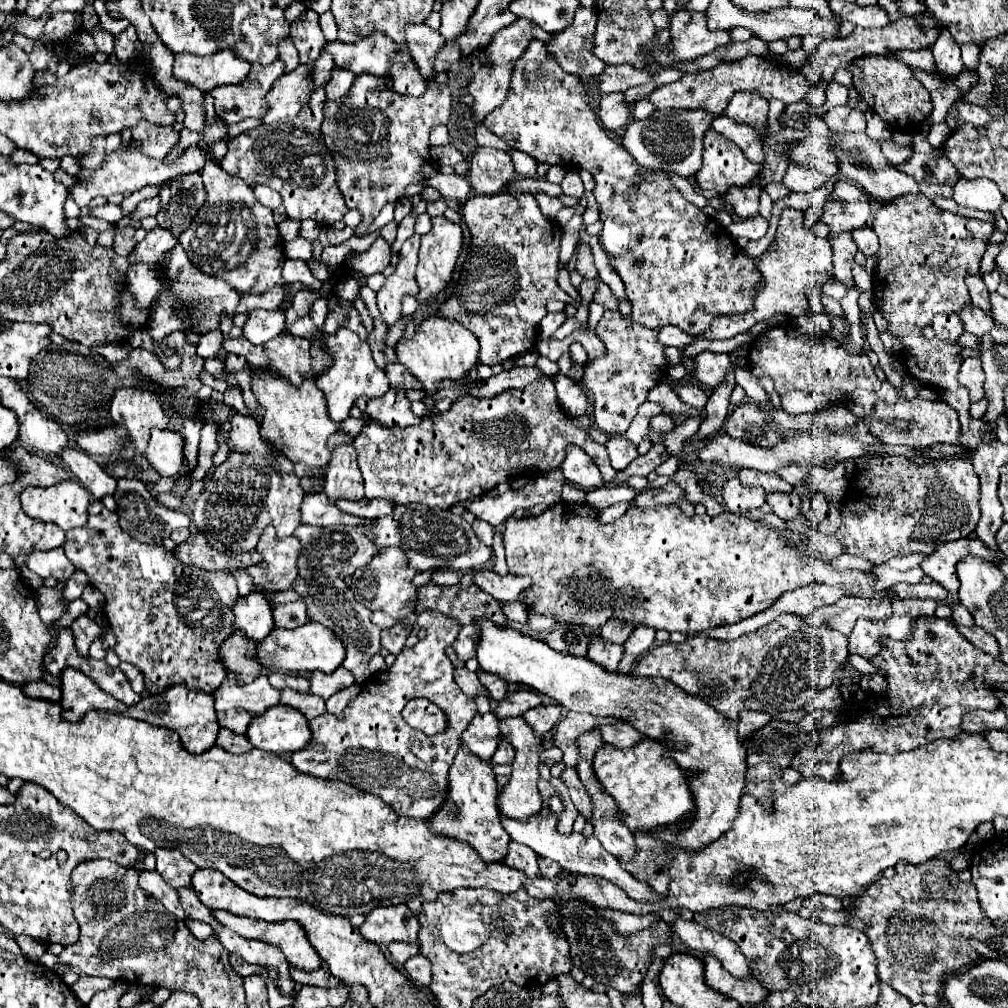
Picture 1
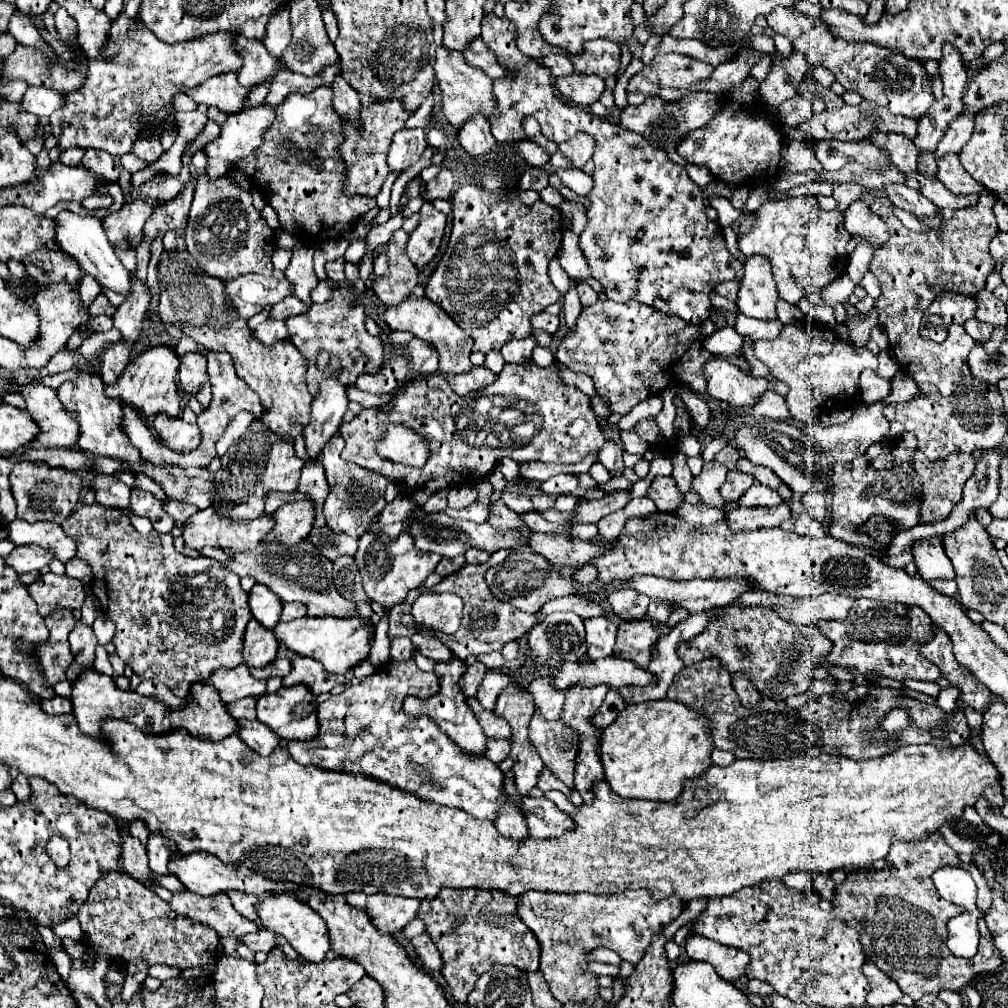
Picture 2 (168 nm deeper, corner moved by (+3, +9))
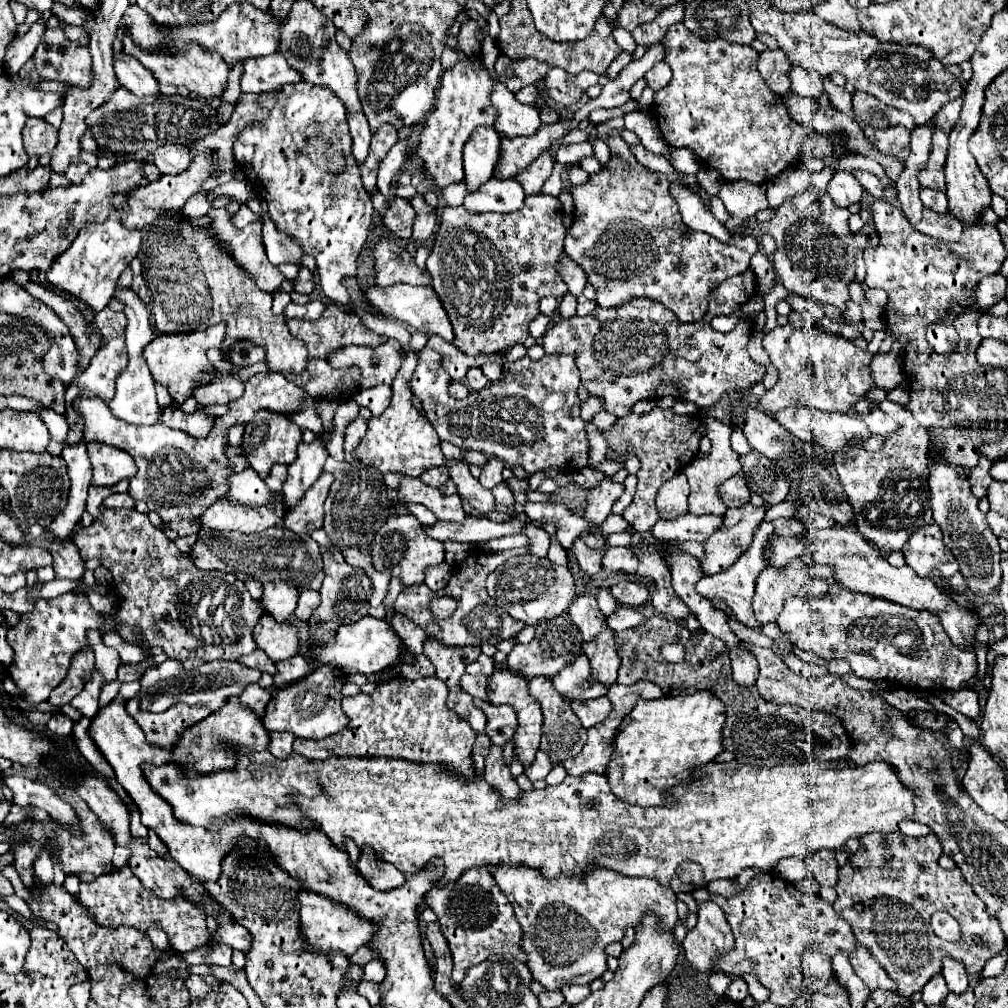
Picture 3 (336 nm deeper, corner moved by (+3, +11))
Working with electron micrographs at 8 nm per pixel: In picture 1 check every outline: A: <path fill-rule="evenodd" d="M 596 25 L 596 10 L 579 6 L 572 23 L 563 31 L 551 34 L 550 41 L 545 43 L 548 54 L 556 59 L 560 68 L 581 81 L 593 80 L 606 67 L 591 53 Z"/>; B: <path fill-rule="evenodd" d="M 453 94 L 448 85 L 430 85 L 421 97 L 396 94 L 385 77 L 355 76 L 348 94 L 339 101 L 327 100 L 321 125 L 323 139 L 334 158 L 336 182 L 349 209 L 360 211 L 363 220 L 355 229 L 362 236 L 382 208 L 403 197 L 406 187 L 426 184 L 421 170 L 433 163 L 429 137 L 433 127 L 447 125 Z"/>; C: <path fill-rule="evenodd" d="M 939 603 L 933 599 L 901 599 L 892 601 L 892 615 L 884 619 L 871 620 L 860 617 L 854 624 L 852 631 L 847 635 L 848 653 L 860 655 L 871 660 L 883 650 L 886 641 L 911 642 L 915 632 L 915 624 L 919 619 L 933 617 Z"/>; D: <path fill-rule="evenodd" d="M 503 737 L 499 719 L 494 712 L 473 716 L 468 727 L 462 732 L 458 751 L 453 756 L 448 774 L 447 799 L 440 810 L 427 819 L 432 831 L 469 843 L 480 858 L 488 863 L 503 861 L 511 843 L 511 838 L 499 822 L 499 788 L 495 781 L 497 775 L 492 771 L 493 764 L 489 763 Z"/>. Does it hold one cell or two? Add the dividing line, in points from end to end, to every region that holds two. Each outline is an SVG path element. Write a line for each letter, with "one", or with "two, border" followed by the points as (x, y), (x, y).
A: one
B: one
C: one
D: two, border (460, 742), (472, 753), (489, 761)

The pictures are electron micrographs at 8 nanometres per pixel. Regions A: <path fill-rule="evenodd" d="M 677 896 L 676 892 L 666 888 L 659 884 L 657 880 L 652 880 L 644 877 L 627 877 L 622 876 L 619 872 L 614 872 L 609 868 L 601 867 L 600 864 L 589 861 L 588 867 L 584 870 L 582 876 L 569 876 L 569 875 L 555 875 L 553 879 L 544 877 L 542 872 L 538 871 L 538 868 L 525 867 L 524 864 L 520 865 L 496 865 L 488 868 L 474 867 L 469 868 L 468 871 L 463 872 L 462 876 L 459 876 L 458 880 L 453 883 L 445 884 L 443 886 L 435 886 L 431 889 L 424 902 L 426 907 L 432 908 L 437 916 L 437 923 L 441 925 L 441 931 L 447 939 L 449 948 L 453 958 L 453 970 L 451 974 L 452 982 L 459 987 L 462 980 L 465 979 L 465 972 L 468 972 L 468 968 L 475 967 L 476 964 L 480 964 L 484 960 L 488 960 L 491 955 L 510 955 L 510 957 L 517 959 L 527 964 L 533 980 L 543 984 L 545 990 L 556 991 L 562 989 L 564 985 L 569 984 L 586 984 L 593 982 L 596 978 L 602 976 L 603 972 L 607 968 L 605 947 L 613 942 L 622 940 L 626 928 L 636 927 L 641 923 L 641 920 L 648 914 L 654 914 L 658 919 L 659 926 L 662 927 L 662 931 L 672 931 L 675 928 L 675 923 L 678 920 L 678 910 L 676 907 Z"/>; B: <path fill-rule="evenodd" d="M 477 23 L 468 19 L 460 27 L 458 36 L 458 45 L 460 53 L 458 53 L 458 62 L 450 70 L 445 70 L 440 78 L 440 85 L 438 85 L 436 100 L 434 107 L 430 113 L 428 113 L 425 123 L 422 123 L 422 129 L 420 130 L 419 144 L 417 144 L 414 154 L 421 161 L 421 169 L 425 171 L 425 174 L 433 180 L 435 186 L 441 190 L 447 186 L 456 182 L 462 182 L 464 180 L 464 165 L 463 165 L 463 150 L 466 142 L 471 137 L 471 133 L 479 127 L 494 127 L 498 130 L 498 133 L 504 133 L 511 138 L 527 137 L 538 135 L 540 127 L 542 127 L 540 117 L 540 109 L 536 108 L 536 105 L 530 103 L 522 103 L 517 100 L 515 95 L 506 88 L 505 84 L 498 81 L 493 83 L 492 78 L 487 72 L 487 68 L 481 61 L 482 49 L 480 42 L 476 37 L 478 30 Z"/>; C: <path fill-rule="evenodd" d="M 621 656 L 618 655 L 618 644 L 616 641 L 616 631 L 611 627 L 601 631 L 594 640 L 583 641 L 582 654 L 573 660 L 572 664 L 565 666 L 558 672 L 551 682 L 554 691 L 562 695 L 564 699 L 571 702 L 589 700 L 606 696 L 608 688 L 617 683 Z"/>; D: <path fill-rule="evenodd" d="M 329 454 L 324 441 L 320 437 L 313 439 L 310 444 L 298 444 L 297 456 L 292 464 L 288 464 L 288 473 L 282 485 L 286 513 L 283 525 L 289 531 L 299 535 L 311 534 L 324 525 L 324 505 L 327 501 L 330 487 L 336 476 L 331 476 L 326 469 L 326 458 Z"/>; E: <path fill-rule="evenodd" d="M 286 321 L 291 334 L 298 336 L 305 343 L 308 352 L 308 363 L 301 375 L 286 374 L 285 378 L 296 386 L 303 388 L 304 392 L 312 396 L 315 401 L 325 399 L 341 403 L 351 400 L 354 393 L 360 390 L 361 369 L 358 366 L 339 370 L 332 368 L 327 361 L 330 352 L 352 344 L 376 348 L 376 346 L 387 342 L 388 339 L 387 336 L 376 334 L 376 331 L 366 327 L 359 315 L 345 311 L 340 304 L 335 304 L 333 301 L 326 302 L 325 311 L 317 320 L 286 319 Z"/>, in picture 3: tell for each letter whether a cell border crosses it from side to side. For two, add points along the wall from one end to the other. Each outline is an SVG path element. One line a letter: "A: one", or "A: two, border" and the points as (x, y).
A: two, border (486, 868), (513, 910), (521, 930), (519, 945), (525, 954), (525, 961)
B: two, border (494, 83), (489, 94), (490, 103), (497, 111), (497, 117), (493, 122), (494, 126)
C: two, border (582, 653), (589, 660), (589, 667), (591, 669), (589, 675), (593, 679), (610, 686)
D: two, border (325, 469), (306, 490), (299, 501), (286, 511)
E: one

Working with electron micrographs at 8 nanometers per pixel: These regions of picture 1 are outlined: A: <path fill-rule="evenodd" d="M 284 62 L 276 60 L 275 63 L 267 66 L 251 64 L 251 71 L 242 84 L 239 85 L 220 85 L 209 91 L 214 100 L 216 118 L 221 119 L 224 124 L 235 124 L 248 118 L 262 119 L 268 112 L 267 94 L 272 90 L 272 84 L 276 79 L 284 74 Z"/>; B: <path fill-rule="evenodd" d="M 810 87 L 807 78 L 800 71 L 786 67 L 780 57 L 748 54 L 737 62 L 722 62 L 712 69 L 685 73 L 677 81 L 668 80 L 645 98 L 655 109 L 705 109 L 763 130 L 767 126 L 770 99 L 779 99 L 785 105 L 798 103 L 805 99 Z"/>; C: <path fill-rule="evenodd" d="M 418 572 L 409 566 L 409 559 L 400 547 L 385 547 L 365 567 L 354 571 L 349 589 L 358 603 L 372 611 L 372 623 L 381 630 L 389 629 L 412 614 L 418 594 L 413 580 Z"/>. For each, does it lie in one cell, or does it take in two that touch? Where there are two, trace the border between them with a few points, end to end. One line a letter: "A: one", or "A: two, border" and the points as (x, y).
A: one
B: two, border (768, 100), (755, 91), (738, 91), (729, 100), (722, 114)
C: one

